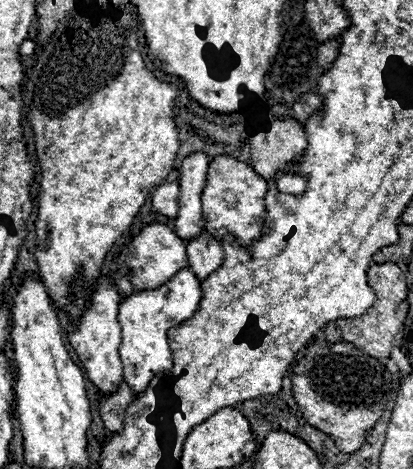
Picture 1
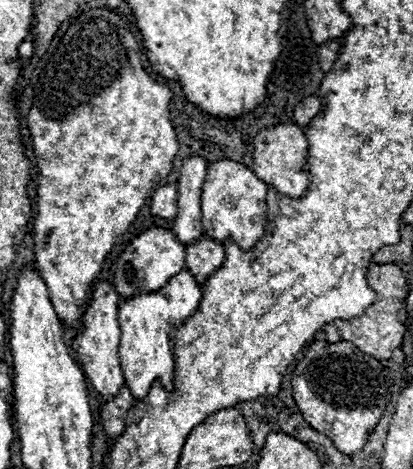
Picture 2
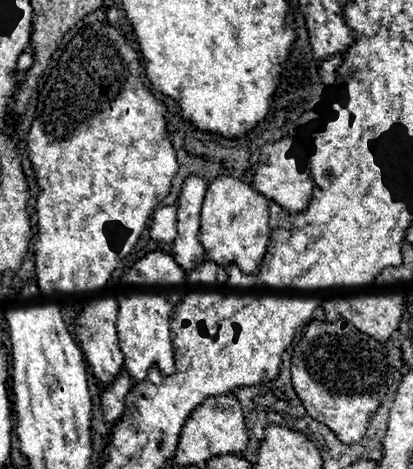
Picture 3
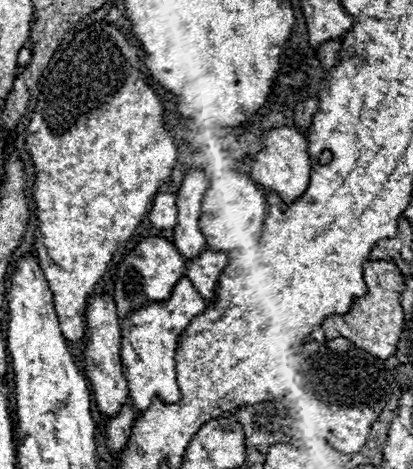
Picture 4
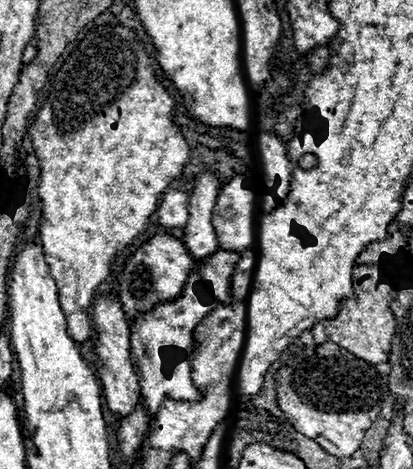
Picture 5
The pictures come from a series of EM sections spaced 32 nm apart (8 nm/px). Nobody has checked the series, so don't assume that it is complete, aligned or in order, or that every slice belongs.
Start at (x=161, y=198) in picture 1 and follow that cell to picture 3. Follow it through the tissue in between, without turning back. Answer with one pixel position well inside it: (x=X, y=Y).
(x=164, y=224)

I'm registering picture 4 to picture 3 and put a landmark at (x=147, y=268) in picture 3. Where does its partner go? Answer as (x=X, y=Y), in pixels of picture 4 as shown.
(x=147, y=250)

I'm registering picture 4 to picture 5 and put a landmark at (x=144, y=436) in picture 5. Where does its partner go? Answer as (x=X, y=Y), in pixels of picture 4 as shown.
(x=131, y=440)

